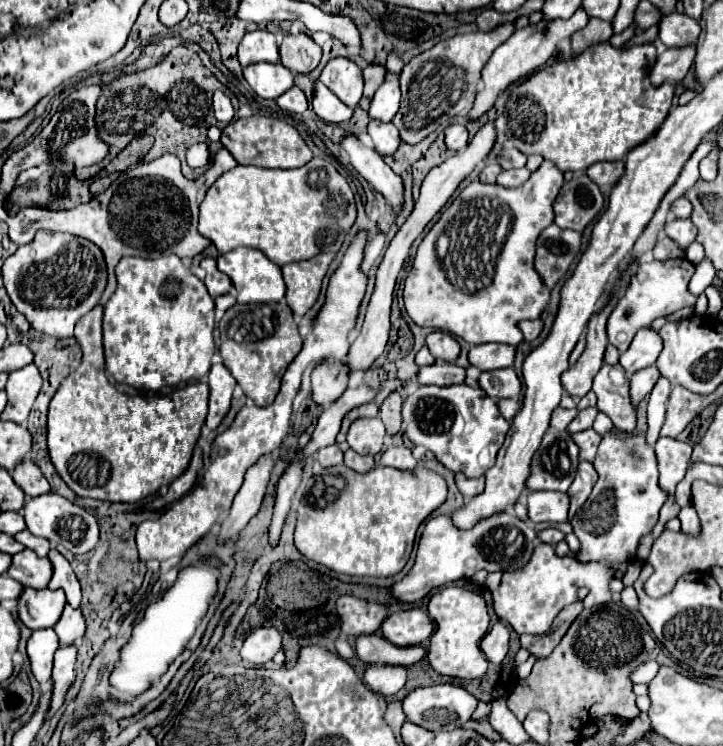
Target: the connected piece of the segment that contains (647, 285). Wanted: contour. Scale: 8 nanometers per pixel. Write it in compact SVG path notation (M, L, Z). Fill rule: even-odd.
M671 259L671 261L649 261L641 263L637 273L631 277L631 285L627 293L617 301L609 321L607 321L607 335L609 343L615 345L619 351L625 351L633 339L633 335L651 325L657 317L667 317L683 307L693 307L695 297L687 291L687 283L693 275L695 267L687 259Z

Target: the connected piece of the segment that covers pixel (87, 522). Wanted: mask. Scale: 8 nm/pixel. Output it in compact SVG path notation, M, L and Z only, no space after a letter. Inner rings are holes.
M43 493L39 497L25 497L23 505L23 517L27 523L27 529L39 537L45 537L53 543L61 543L65 549L69 549L75 555L91 551L99 541L99 525L93 515L89 515L85 509L75 507L71 501L67 501L61 495L55 493Z

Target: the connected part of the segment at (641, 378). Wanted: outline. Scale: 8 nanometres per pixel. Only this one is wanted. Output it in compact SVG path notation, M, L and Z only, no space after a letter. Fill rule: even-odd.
M649 365L647 369L639 369L639 373L631 375L631 401L635 401L635 405L639 405L639 401L653 389L659 375L657 365Z

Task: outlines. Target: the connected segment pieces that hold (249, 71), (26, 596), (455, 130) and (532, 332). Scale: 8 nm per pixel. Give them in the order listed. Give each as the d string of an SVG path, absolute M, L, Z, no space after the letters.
M255 63L243 67L243 77L263 99L277 99L293 85L293 73L281 63Z
M25 587L19 605L17 605L17 615L27 625L29 629L43 629L43 627L53 627L63 611L65 605L65 593L63 589L31 589Z
M451 125L445 133L445 143L449 149L453 151L461 151L467 147L467 141L469 141L469 135L467 135L467 129L463 125Z
M535 319L535 321L521 321L519 329L525 335L525 341L535 341L539 337L539 333L543 331L543 321Z

